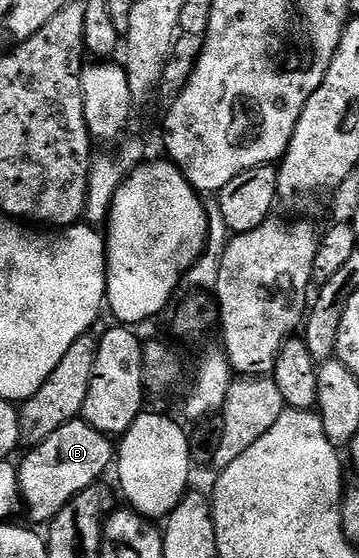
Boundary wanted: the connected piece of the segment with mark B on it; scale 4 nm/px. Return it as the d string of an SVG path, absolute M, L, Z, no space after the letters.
M77 418L58 426L46 442L38 446L27 449L23 454L24 461L19 461L18 475L20 478L20 499L22 501L23 511L28 511L28 516L33 520L33 525L47 525L82 490L91 488L93 484L101 479L100 475L112 464L112 444L113 441L105 432L99 432L94 426L90 426L82 418Z

